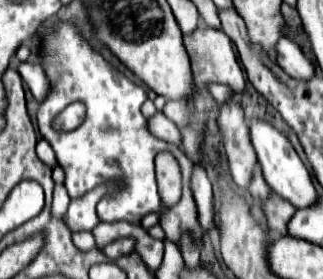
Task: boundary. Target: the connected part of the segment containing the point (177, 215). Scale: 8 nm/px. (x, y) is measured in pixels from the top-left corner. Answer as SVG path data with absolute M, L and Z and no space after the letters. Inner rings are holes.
M57 20L51 28L37 28L35 38L39 40L37 62L45 70L49 78L49 92L39 102L37 124L39 134L51 144L57 154L59 166L65 170L65 188L71 198L81 198L95 186L119 178L123 182L121 192L111 194L97 204L97 216L101 222L117 222L127 220L131 224L139 224L141 218L149 212L161 214L161 228L167 238L179 242L181 232L193 232L195 238L201 238L203 230L197 222L195 202L189 190L189 178L193 170L193 162L183 150L173 144L151 136L147 128L147 118L141 114L141 106L147 100L147 92L131 82L123 72L115 70L91 44L81 36L79 28L73 22ZM71 102L83 102L87 108L85 122L71 132L55 132L51 128L53 118ZM159 152L171 152L183 176L183 194L177 202L177 208L165 208L157 190L155 178L155 156Z

